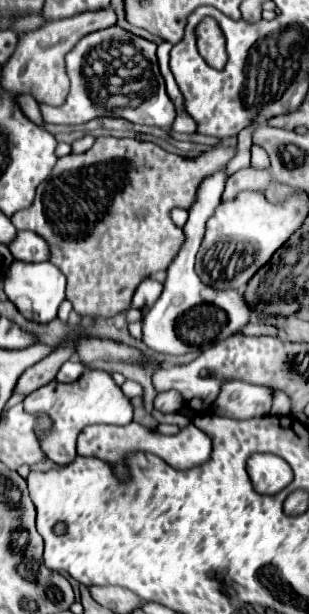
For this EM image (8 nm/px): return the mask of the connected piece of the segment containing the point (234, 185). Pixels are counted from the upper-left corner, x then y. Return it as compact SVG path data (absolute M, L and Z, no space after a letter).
M245 168L239 170L235 174L231 174L231 178L227 180L225 192L223 192L223 202L227 202L229 198L237 198L237 194L241 190L265 190L267 184L271 180L269 170L253 170L253 168Z

